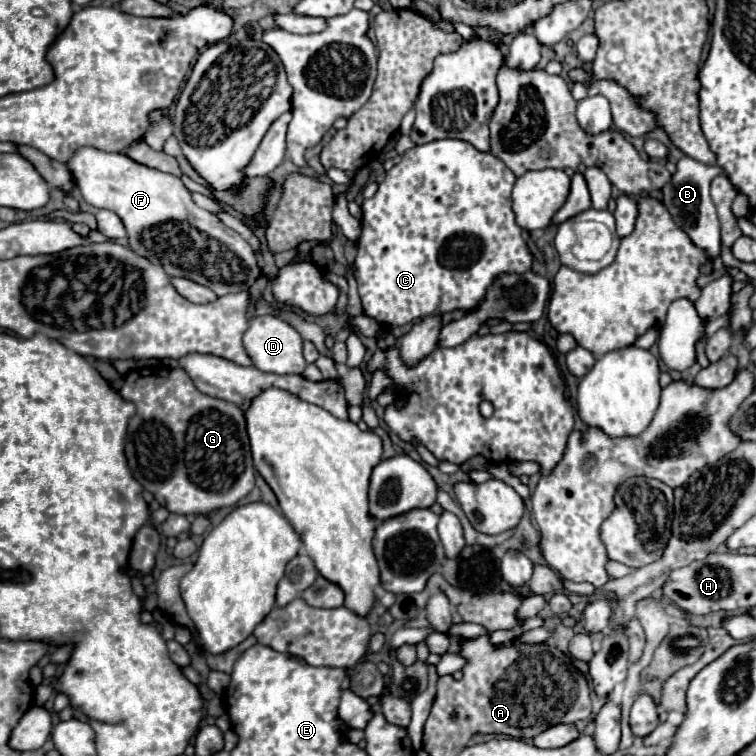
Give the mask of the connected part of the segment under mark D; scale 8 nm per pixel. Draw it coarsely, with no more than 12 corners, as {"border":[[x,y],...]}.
{"border":[[255,316],[243,346],[263,372],[303,374],[303,338]]}

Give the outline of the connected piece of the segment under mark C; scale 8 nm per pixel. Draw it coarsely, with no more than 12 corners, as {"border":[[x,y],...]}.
{"border":[[463,140],[363,200],[363,312],[471,310],[531,270],[513,172]]}

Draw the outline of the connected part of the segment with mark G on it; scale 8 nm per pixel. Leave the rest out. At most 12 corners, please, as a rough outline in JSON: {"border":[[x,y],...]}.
{"border":[[181,368],[125,376],[125,454],[173,514],[255,486],[243,410]]}

